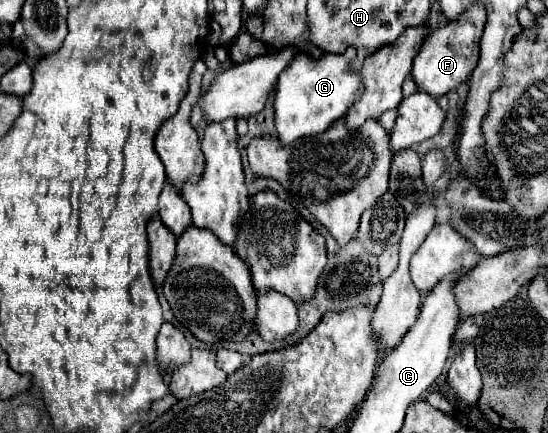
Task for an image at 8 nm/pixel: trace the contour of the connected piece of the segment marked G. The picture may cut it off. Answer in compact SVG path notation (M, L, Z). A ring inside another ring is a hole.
M353 50L345 54L325 54L321 60L313 60L307 54L295 54L293 62L279 74L275 86L275 128L279 142L291 144L301 136L315 136L325 132L335 120L343 118L347 110L363 94L363 84L357 74L347 74Z

